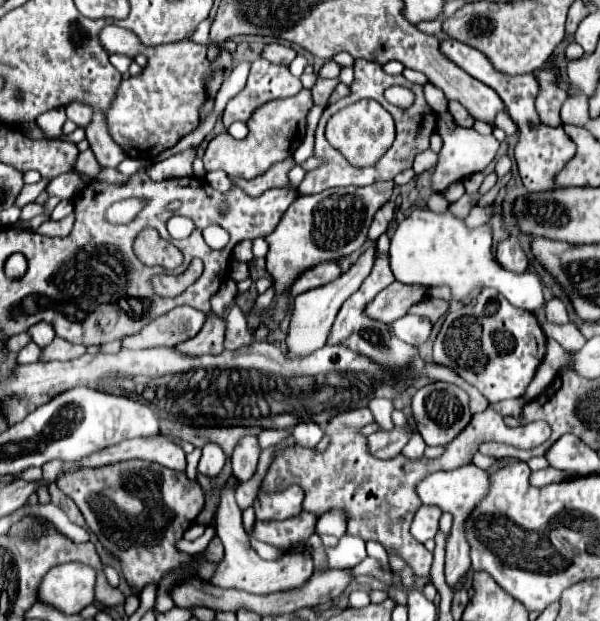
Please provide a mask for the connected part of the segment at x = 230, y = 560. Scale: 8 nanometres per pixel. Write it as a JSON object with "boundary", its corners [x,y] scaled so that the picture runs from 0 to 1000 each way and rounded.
{"boundary":[[[388,791],[372,794],[365,820],[362,820],[362,833],[358,833],[358,849],[375,881],[375,900],[362,910],[355,929],[345,936],[348,942],[368,945],[368,948],[402,948],[402,952],[415,952],[425,958],[448,958],[462,952],[482,952],[482,948],[505,945],[518,932],[522,903],[518,903],[518,890],[508,881],[482,884],[475,897],[465,903],[442,903],[428,894],[428,887],[415,874],[415,862],[405,849],[402,820],[392,810]]]}

